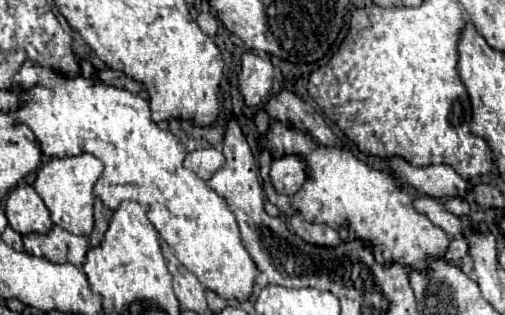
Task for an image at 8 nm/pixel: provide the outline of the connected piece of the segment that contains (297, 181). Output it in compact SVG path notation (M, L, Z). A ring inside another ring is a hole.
M281 156L271 164L271 184L279 194L293 196L305 182L305 162L297 156Z

